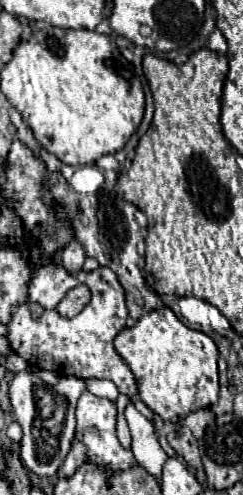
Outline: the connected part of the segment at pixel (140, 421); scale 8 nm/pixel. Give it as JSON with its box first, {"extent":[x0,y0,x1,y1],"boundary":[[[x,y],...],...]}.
{"extent":[125,401,167,479],"boundary":[[[131,401],[125,407],[125,419],[131,429],[131,437],[133,437],[131,451],[137,459],[137,463],[141,463],[149,473],[153,473],[157,479],[161,479],[161,467],[167,461],[167,453],[161,449],[151,421],[147,417],[143,417]]]}

